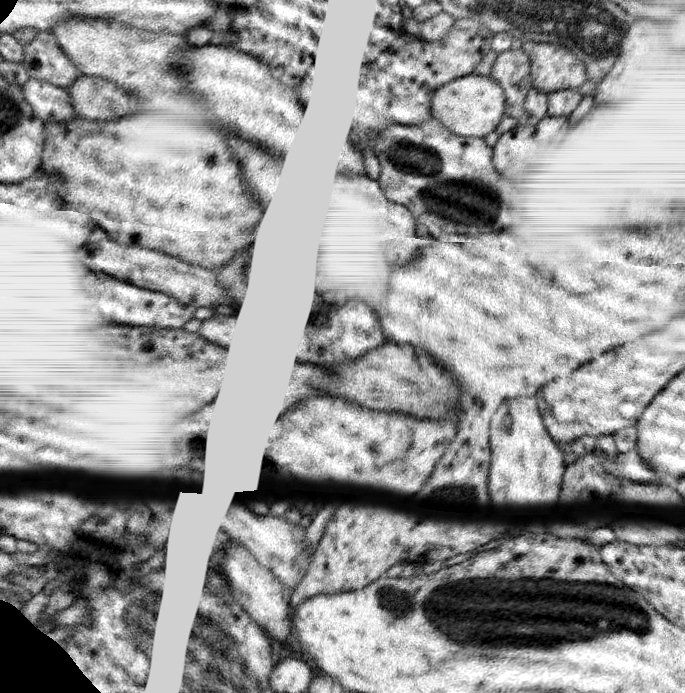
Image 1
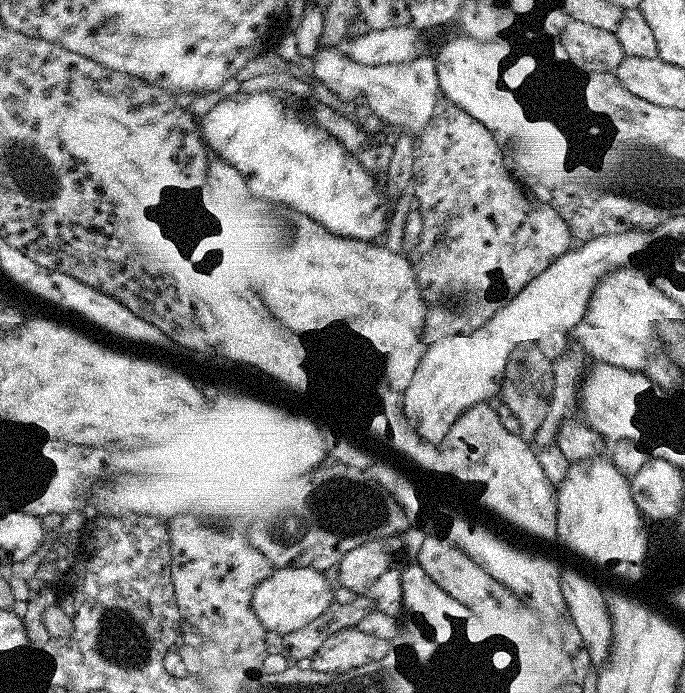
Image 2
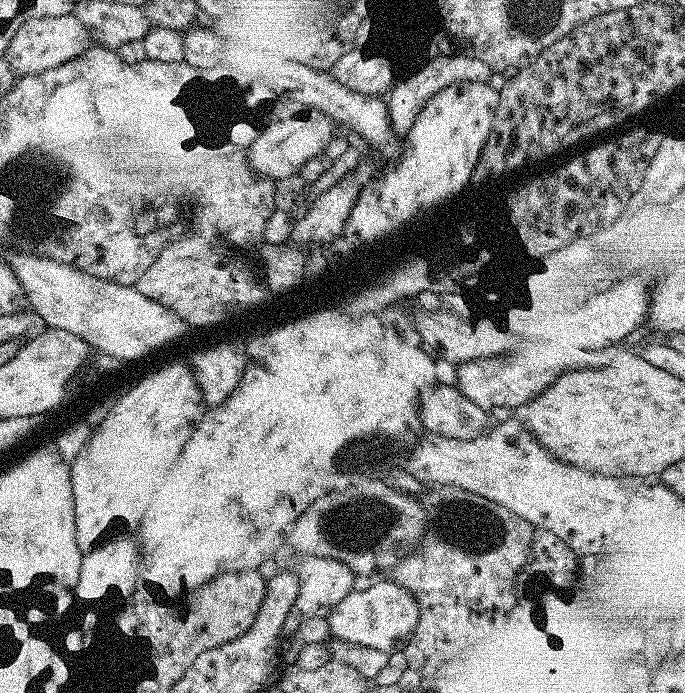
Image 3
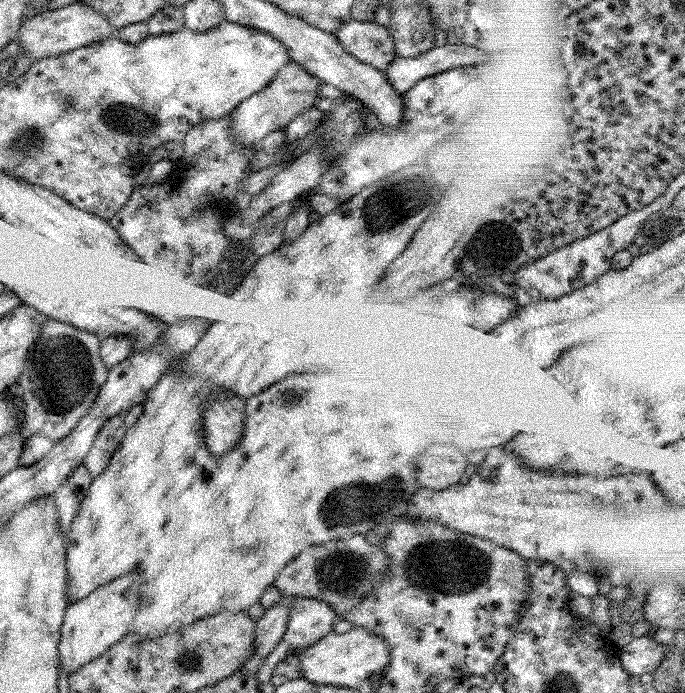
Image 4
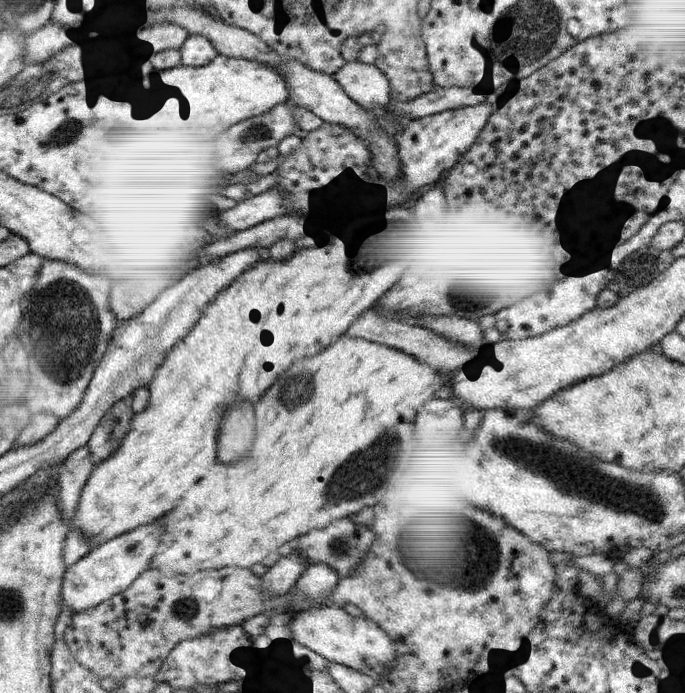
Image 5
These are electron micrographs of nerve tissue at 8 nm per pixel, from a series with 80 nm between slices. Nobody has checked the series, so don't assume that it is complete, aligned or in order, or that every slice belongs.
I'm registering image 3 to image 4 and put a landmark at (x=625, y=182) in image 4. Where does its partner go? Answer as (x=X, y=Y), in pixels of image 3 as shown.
(x=579, y=196)

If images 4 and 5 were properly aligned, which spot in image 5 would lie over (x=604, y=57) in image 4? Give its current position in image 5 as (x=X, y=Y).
(x=596, y=91)

